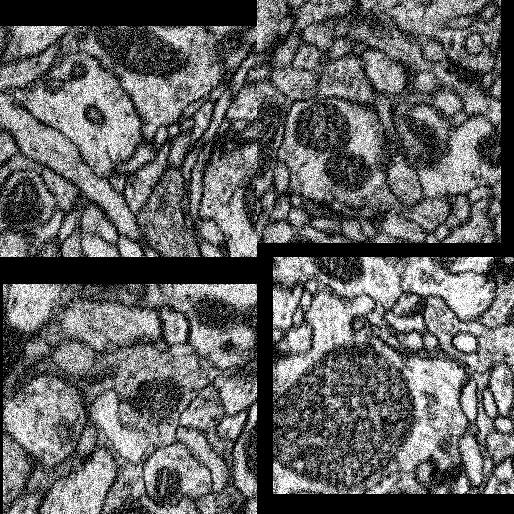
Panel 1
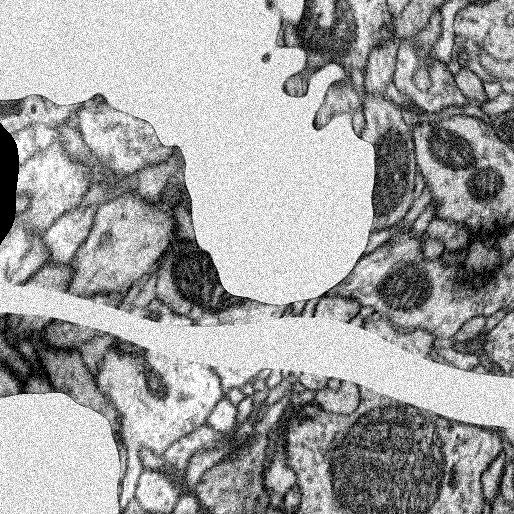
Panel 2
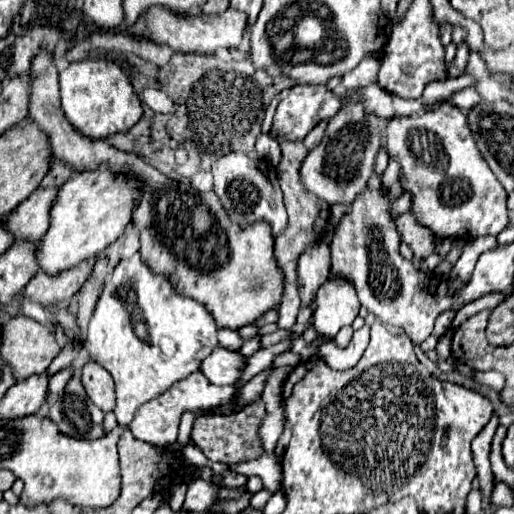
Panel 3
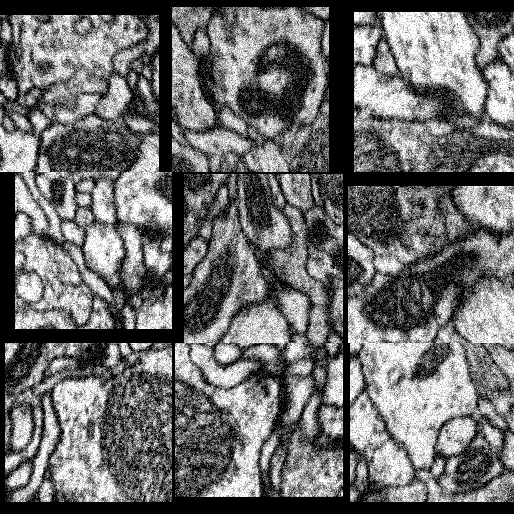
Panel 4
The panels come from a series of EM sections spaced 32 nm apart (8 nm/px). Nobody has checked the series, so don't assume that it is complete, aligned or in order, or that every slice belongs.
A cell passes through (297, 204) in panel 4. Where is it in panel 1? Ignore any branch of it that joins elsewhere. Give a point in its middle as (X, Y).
(240, 393)

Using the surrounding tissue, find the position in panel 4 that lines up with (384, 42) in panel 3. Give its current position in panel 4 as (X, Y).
(206, 84)

